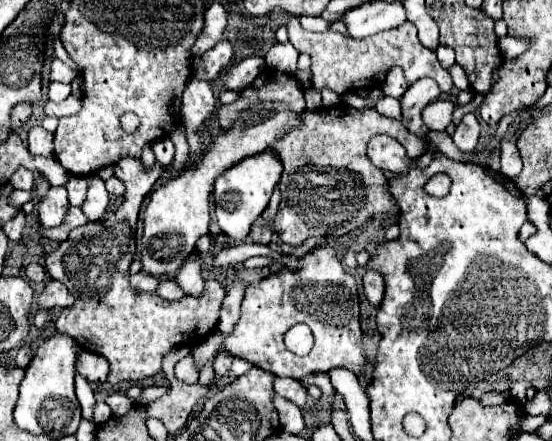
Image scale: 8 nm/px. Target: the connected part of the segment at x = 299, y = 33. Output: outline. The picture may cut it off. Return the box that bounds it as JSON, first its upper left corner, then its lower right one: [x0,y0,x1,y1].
[288,17,450,95]

